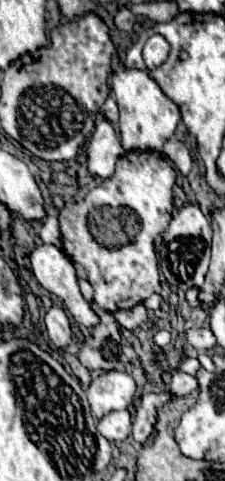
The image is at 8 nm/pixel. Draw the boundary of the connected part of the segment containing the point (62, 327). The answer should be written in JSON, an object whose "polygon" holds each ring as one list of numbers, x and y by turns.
{"polygon":[[50,306,50,308,46,310,44,324,46,324,48,336,50,336,50,340,54,342,54,346,66,348,68,342,72,340,72,330,70,330,70,322,68,322,68,316,66,316,64,308,60,308,60,306]]}

